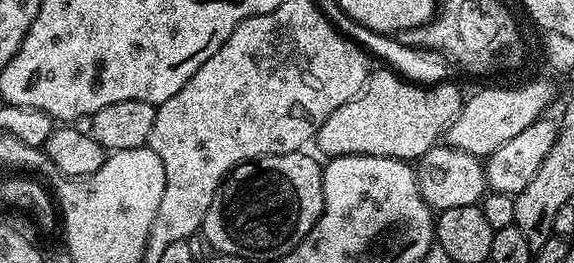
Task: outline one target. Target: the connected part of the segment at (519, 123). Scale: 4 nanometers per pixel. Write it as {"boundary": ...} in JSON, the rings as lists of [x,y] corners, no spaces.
{"boundary":[[[526,82],[523,86],[494,86],[491,90],[478,90],[467,97],[456,120],[446,129],[445,141],[457,150],[468,152],[480,159],[487,159],[500,144],[508,144],[512,136],[524,132],[547,113],[546,105],[554,98],[554,90],[546,82]]]}

